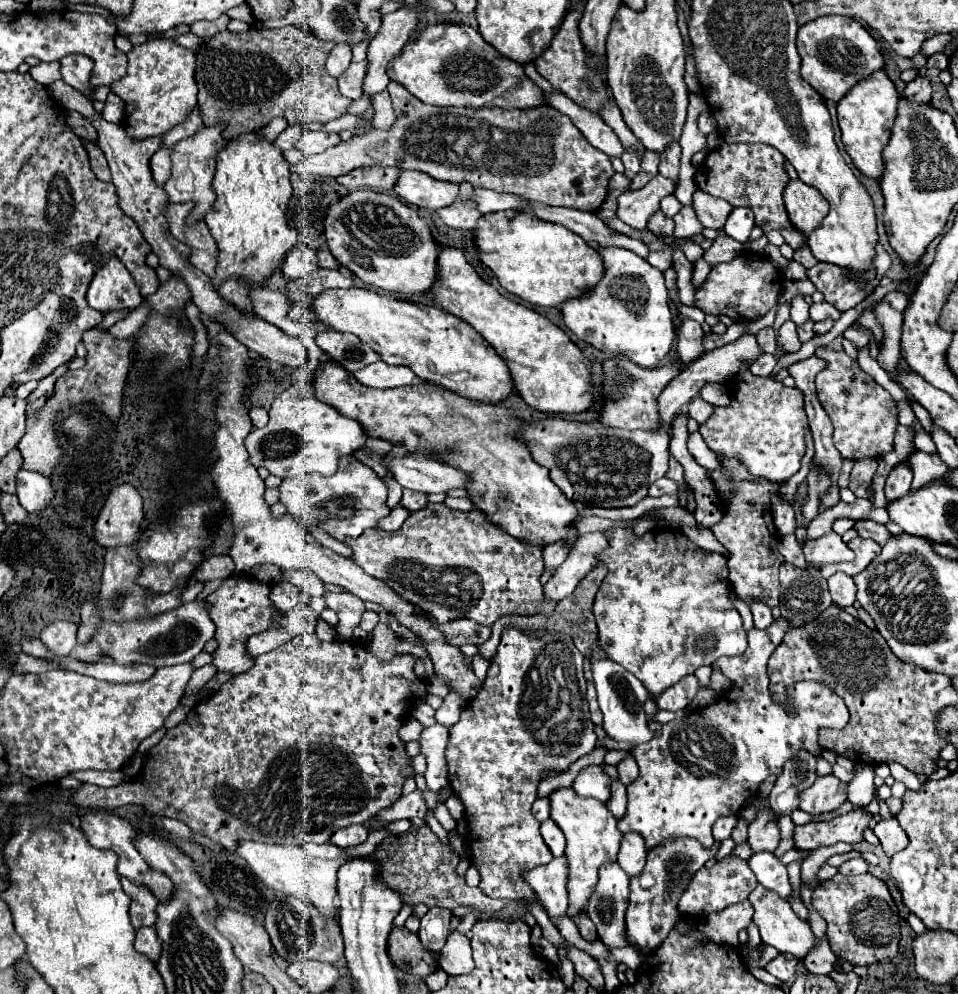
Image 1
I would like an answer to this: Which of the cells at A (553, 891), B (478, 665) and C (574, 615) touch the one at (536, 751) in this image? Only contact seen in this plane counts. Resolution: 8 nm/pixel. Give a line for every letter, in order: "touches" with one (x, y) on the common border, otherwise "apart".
A: touches (528, 870)
B: touches (487, 671)
C: touches (537, 631)

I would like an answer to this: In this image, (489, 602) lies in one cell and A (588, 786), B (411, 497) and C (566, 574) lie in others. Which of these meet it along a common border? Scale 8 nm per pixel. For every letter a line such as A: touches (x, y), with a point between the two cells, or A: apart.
A: apart
B: touches (421, 509)
C: touches (544, 597)

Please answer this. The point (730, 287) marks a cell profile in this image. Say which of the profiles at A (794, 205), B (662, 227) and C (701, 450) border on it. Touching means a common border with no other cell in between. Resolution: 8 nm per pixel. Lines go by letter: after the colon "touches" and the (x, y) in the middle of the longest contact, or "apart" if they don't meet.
A: apart
B: apart
C: apart

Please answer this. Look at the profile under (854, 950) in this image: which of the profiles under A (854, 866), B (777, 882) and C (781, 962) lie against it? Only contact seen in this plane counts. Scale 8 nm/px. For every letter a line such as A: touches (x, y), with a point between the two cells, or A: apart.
A: touches (852, 874)
B: apart
C: apart

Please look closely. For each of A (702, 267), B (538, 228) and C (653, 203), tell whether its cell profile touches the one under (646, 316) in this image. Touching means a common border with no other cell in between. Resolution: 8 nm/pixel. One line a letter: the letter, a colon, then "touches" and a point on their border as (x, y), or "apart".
A: apart
B: touches (596, 282)
C: apart

